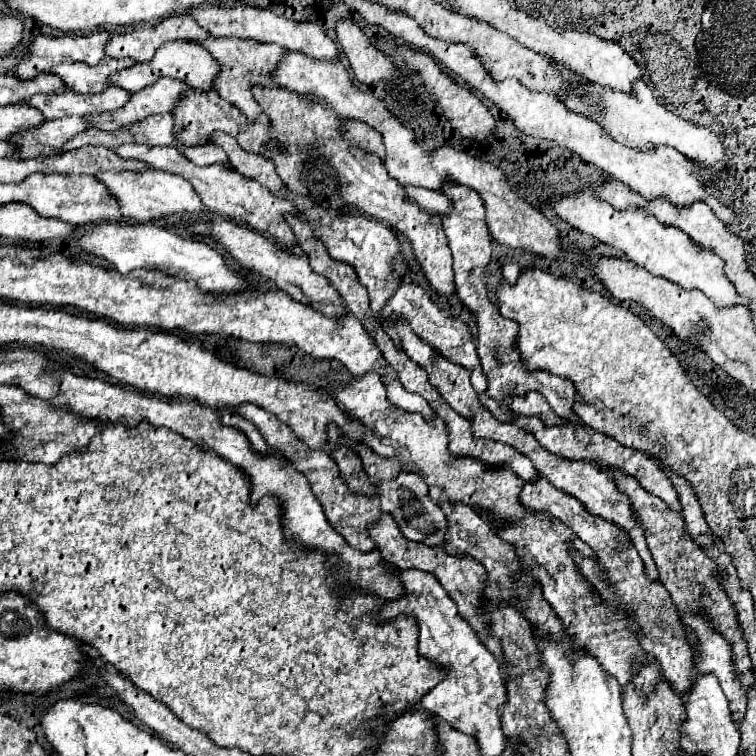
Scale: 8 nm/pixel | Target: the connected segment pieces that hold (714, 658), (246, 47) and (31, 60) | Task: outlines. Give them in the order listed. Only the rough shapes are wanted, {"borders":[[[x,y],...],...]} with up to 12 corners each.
{"borders":[[[699,614],[681,622],[703,638],[699,670],[711,670],[731,702],[733,720],[745,710],[745,694],[735,676],[731,646]],[[235,38],[201,44],[219,58],[215,90],[255,122],[251,88],[275,86],[277,44]],[[111,32],[35,34],[15,74],[31,80],[63,62],[99,66]]]}

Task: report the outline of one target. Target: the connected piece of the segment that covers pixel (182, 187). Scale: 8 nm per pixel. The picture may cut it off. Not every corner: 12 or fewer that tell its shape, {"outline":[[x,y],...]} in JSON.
{"outline":[[163,170],[101,172],[123,216],[199,216],[201,198]]}

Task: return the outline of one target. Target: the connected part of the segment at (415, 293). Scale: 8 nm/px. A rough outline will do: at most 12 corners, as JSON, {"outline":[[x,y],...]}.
{"outline":[[403,282],[389,314],[447,360],[473,370],[479,394],[487,378],[467,324],[443,312],[417,284]]}

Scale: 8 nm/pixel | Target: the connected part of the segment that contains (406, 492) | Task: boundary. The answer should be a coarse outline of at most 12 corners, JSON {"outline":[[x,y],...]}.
{"outline":[[355,448],[405,538],[443,546],[445,514],[417,474]]}

